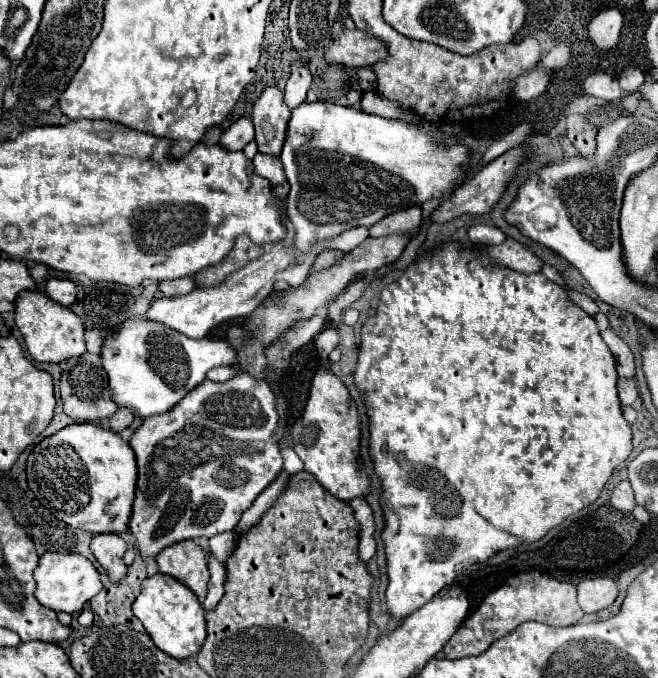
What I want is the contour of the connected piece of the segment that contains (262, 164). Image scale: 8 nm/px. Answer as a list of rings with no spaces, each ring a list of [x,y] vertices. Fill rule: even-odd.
[[[258,152],[252,160],[254,164],[254,172],[263,178],[268,178],[272,182],[273,186],[284,185],[287,186],[289,191],[289,184],[286,176],[284,176],[284,170],[282,170],[282,162],[279,157],[262,154]]]

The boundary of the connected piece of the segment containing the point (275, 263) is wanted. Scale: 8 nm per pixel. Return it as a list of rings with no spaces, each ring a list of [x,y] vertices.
[[[352,228],[344,234],[340,234],[336,240],[328,242],[328,244],[316,244],[316,248],[308,254],[308,256],[296,256],[296,252],[292,252],[292,242],[284,242],[284,244],[276,244],[270,246],[272,250],[264,252],[258,260],[248,262],[248,268],[242,268],[240,272],[234,272],[226,284],[220,284],[220,288],[206,288],[206,290],[192,290],[186,296],[176,296],[176,298],[160,298],[156,300],[148,312],[146,312],[146,320],[150,322],[160,322],[176,332],[182,332],[188,338],[194,340],[202,340],[206,338],[212,328],[220,326],[226,320],[234,320],[234,318],[246,318],[250,316],[272,292],[274,292],[274,282],[276,280],[286,280],[290,286],[300,286],[308,272],[310,266],[316,258],[316,254],[320,254],[326,248],[334,248],[334,250],[342,250],[342,252],[350,252],[354,248],[358,248],[364,240],[368,238],[368,228]]]

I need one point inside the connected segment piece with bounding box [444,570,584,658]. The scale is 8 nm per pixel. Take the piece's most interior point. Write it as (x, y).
(534, 595)

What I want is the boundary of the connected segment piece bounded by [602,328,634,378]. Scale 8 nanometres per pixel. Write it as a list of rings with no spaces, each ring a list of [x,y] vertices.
[[[610,328],[602,332],[602,338],[608,344],[608,348],[614,354],[614,358],[616,358],[618,376],[620,378],[634,378],[634,354],[628,348],[628,344],[622,338],[618,338]]]

